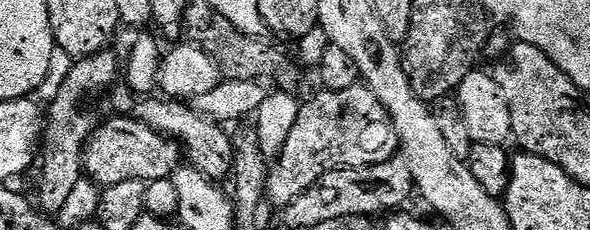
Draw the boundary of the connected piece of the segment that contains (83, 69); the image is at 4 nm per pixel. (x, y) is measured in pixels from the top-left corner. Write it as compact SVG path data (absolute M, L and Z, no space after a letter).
M110 49L97 51L95 55L71 62L70 72L64 77L64 83L60 85L59 92L55 99L48 103L40 140L40 154L36 159L39 199L37 202L43 212L61 212L68 197L72 197L72 189L76 189L76 185L83 182L82 152L86 150L86 141L94 132L96 120L92 112L82 108L82 102L92 98L93 95L100 94L101 91L109 92L115 86L114 78L117 75L119 78L120 59L118 63L117 57L110 52Z

